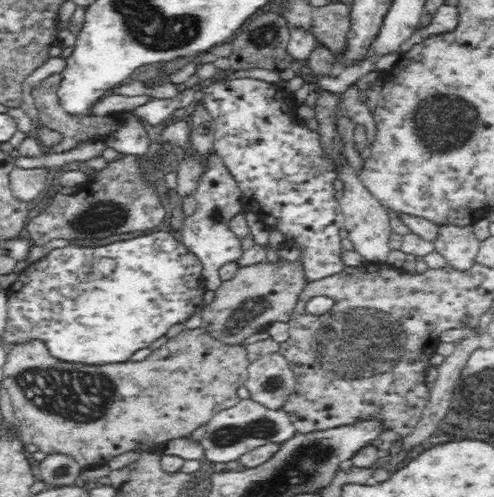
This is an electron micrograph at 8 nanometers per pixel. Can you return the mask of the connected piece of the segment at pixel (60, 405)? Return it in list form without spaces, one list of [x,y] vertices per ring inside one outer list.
[[[201,327],[181,331],[142,361],[104,366],[60,360],[52,355],[45,341],[34,337],[8,344],[2,383],[13,406],[13,425],[20,428],[24,444],[36,444],[48,456],[64,455],[83,471],[105,466],[126,452],[151,453],[161,445],[189,439],[212,416],[238,404],[240,396],[236,390],[246,387],[250,364],[244,346],[226,346],[210,338]]]

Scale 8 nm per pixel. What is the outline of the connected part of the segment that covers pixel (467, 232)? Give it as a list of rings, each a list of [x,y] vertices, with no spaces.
[[[441,225],[441,238],[434,242],[435,250],[445,258],[447,265],[466,271],[475,263],[478,254],[477,240],[472,225]]]

